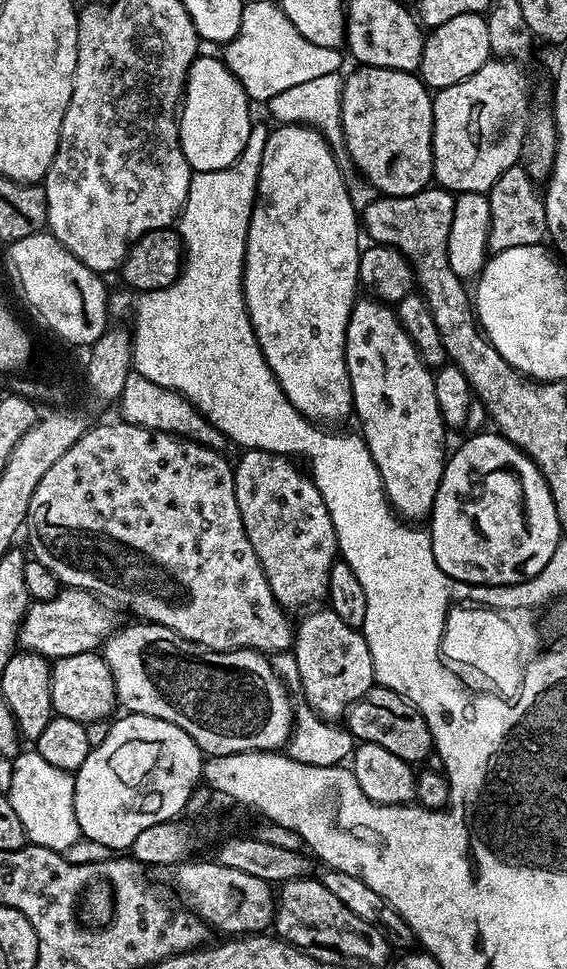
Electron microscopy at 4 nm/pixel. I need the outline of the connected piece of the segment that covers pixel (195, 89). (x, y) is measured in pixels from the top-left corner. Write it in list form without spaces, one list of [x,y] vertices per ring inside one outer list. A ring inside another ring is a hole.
[[[197,55],[196,61],[188,67],[188,77],[184,80],[184,94],[178,109],[182,154],[193,172],[226,170],[226,166],[230,166],[242,154],[254,123],[252,112],[248,109],[250,107],[248,95],[244,93],[244,87],[240,85],[236,75],[229,70],[219,55],[204,55]]]

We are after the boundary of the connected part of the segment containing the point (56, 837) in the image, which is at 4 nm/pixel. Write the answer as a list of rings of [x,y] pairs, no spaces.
[[[24,750],[12,760],[13,781],[6,793],[24,827],[24,835],[29,841],[43,848],[61,854],[67,853],[76,843],[81,843],[78,818],[74,814],[74,790],[76,777],[58,766],[50,766],[34,750]]]

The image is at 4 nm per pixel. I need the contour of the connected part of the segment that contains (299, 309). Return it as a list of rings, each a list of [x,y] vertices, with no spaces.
[[[281,124],[273,127],[266,138],[266,150],[262,150],[262,166],[258,170],[258,186],[256,187],[256,201],[252,207],[252,217],[246,238],[246,254],[244,255],[244,304],[248,307],[248,317],[252,323],[254,334],[258,338],[258,346],[276,375],[277,382],[282,386],[286,398],[298,409],[303,416],[313,422],[324,420],[344,420],[353,415],[352,387],[350,374],[346,366],[346,326],[350,322],[352,307],[358,299],[358,289],[361,287],[359,274],[359,258],[362,251],[362,220],[351,206],[350,195],[342,180],[342,173],[338,170],[331,146],[323,134],[316,128],[306,124]]]

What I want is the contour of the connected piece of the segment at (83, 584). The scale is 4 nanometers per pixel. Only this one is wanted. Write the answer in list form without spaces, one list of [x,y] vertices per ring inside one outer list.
[[[115,423],[100,424],[97,428],[96,425],[89,427],[82,438],[78,438],[78,442],[74,442],[74,446],[70,446],[70,450],[66,450],[66,454],[62,454],[62,458],[58,458],[58,462],[54,462],[54,466],[50,466],[46,474],[42,474],[42,482],[38,482],[34,498],[30,498],[26,521],[26,548],[31,559],[46,566],[46,570],[64,588],[81,588],[93,592],[109,605],[117,609],[129,608],[136,615],[133,617],[166,626],[182,638],[193,640],[195,644],[201,644],[211,652],[229,652],[239,648],[249,648],[265,654],[289,651],[294,639],[294,624],[293,621],[288,621],[289,613],[274,598],[270,582],[266,582],[266,574],[258,562],[258,554],[254,554],[250,538],[242,526],[242,514],[238,514],[236,501],[234,468],[230,460],[228,464],[223,451],[209,448],[197,440],[171,436],[168,432],[155,432],[137,424]]]

